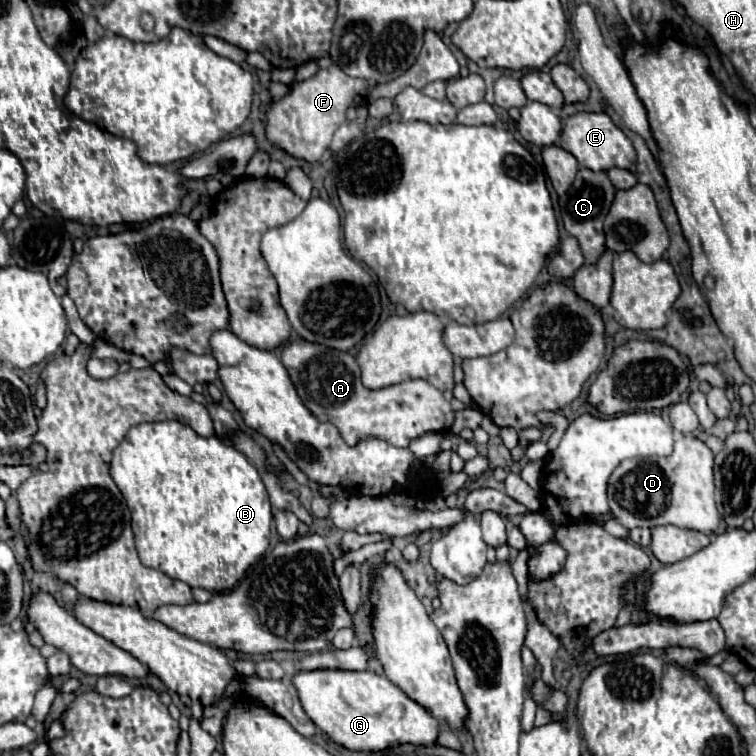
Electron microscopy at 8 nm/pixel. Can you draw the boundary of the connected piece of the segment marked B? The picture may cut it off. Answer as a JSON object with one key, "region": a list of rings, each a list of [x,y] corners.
{"region":[[[175,420],[133,426],[113,450],[111,478],[131,510],[141,562],[191,588],[205,588],[209,592],[231,590],[245,570],[269,548],[273,514],[265,484],[257,468],[237,448],[225,446],[217,436],[203,438],[191,426]]]}

